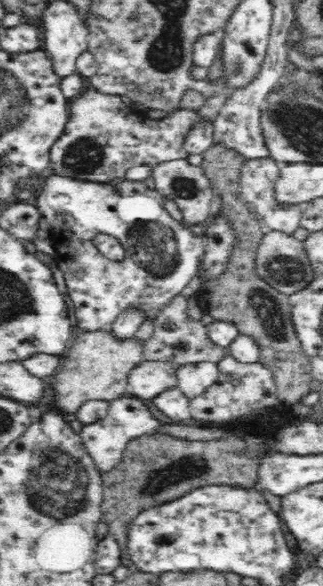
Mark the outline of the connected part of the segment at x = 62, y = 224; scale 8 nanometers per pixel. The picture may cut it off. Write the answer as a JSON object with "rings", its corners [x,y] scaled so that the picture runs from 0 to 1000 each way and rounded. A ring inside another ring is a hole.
{"rings":[[[164,297],[127,312],[115,338],[115,355],[130,370],[158,384],[161,415],[170,422],[170,445],[186,454],[201,480],[223,539],[238,558],[266,567],[328,563],[399,522],[437,522],[474,546],[492,526],[542,502],[567,500],[591,474],[607,469],[619,442],[632,433],[632,406],[604,401],[557,377],[536,374],[511,355],[511,338],[498,328],[461,323],[443,309],[384,307],[359,317],[331,312],[251,309]],[[325,398],[368,408],[393,439],[381,445],[331,444],[288,418],[288,408]]]}

